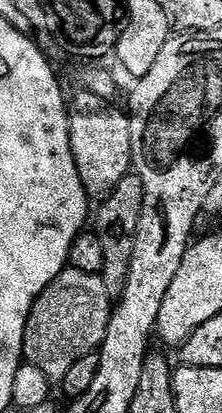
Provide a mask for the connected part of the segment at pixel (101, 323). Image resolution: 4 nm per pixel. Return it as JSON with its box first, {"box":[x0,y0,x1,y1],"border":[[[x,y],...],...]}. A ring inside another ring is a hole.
{"box":[23,267,113,383],"border":[[[70,267],[64,269],[41,291],[29,311],[23,336],[23,361],[41,367],[52,383],[62,383],[77,359],[99,352],[105,331],[109,331],[112,308],[113,299],[105,291],[102,276]]]}

